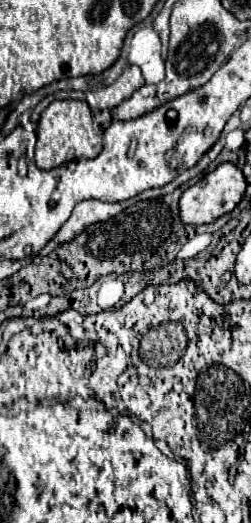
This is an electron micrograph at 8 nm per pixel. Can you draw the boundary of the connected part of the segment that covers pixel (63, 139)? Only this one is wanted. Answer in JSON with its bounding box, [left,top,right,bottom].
[35,99,103,169]

